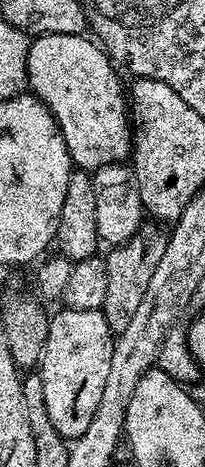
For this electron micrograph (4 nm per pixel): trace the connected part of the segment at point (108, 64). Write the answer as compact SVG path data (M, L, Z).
M41 34L31 39L27 85L31 93L45 102L54 116L66 140L73 167L95 172L106 164L124 162L131 155L133 127L130 125L130 102L126 97L126 86L120 83L119 73L121 71L107 53L91 37L84 34Z

